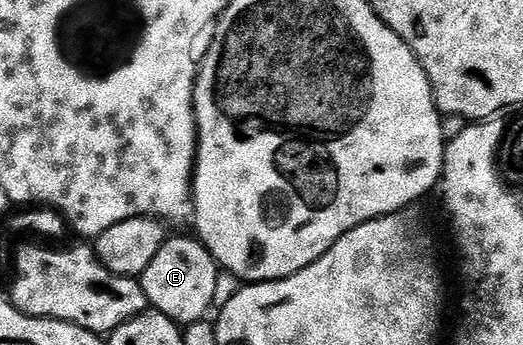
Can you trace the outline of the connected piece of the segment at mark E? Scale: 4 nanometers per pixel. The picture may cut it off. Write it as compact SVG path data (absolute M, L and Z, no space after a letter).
M169 236L158 255L150 259L150 267L146 267L146 271L142 271L138 278L149 306L181 327L205 320L209 316L208 312L213 312L214 290L218 275L222 272L204 242L192 237Z

